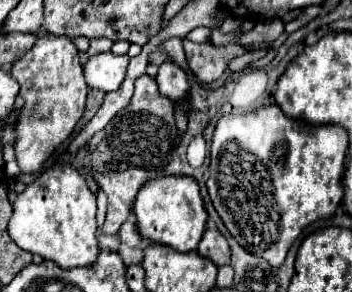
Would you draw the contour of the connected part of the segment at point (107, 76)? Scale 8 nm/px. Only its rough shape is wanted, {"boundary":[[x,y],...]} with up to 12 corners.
{"boundary":[[95,54],[83,64],[85,84],[119,90],[129,56]]}

